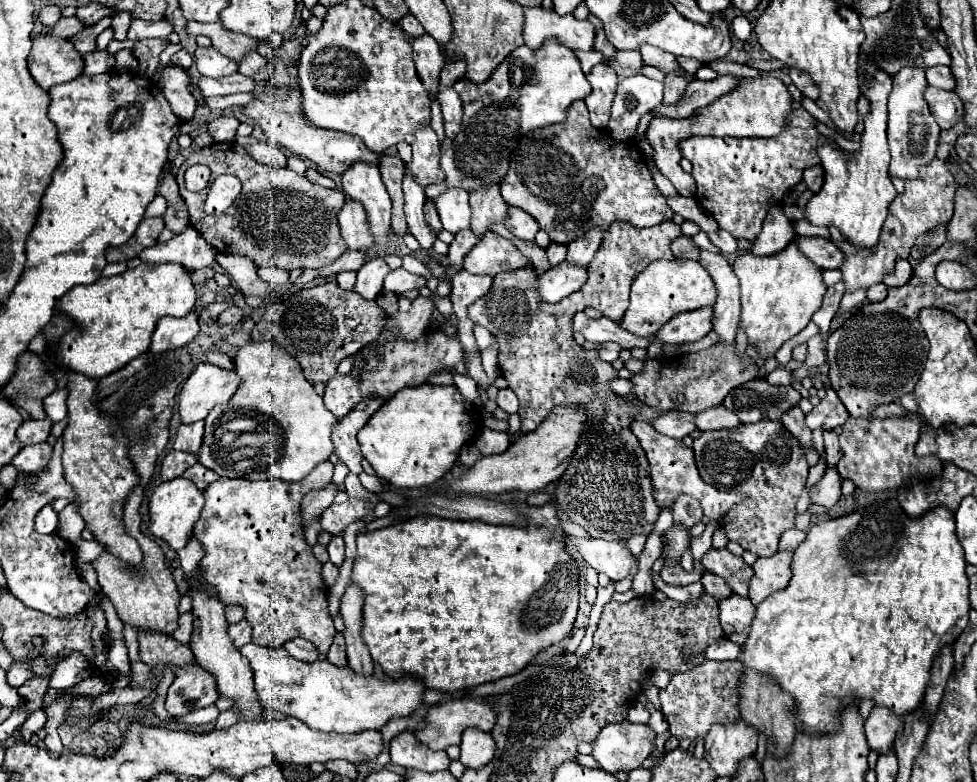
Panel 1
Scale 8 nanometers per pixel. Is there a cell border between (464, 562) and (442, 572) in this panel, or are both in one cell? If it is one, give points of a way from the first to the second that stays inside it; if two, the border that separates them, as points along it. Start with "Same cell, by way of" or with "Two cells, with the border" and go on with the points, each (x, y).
Same cell, by way of (455, 573)

